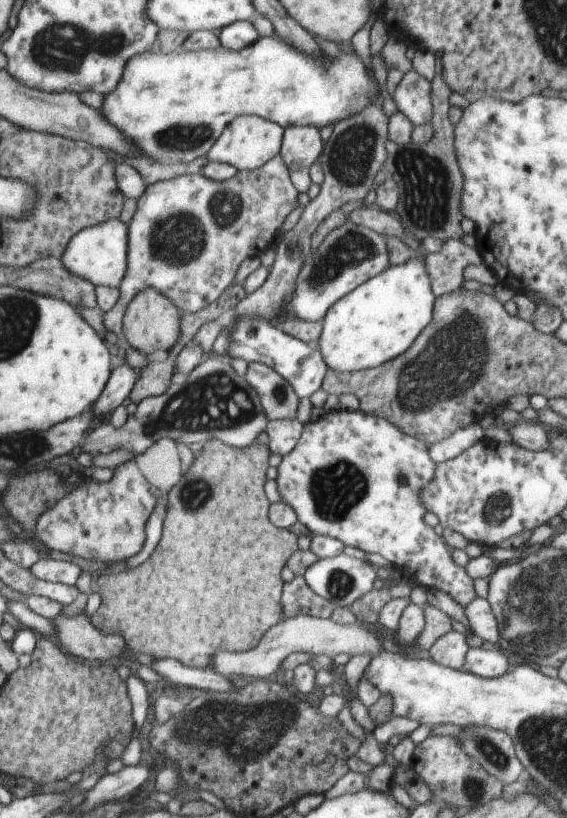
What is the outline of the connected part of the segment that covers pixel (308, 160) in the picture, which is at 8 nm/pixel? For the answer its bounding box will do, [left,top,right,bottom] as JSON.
[280,126,323,193]

